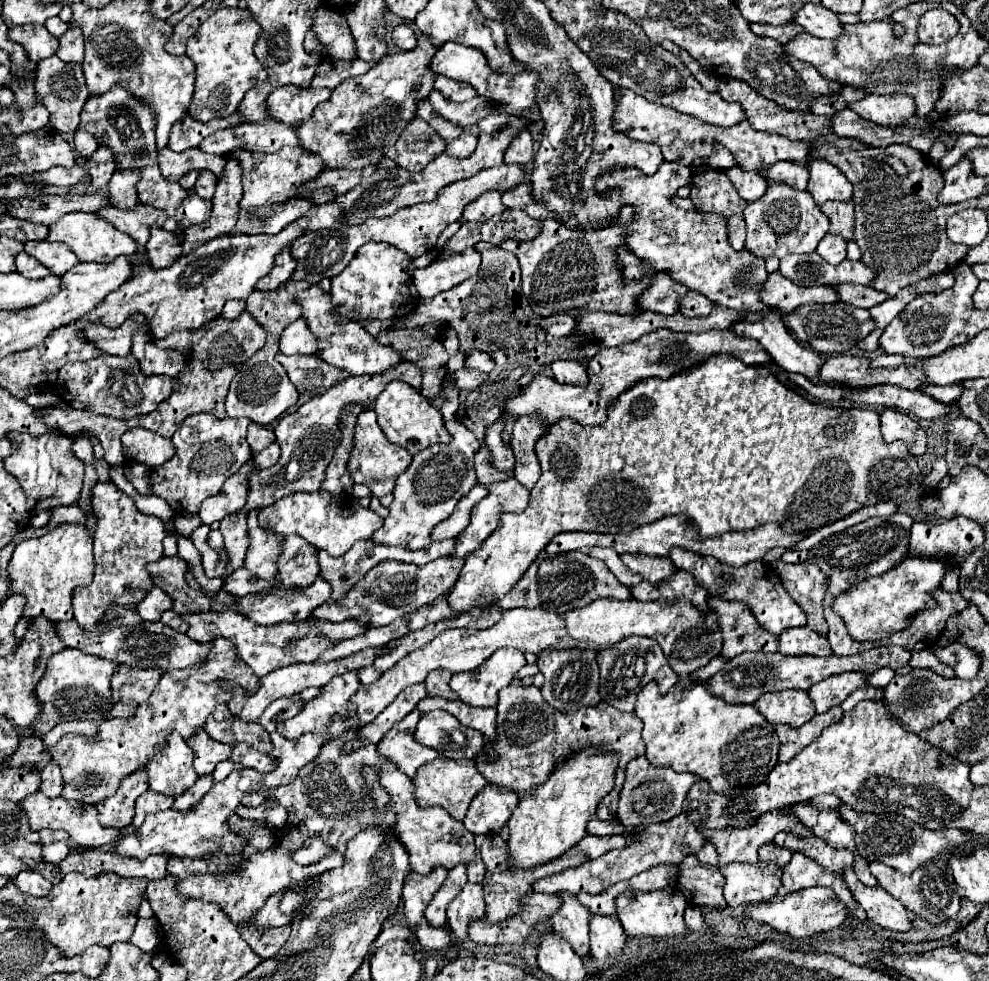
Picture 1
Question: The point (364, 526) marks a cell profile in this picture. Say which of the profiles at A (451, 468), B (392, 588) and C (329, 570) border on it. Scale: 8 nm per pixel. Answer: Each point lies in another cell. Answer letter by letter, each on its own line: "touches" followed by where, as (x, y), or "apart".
A: touches (379, 528)
B: apart
C: touches (345, 552)

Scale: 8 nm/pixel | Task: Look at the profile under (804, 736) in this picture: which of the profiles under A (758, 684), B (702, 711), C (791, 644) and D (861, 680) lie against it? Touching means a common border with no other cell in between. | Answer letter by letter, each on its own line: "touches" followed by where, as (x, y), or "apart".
A: apart
B: touches (779, 743)
C: apart
D: touches (826, 711)

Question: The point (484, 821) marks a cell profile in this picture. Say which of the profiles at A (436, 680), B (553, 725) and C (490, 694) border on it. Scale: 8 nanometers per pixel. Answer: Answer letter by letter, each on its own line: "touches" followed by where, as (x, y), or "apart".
A: apart
B: touches (504, 790)
C: apart

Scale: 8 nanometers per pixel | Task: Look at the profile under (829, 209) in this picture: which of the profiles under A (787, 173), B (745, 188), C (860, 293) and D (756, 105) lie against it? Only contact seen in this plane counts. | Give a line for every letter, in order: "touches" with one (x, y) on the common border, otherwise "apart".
A: apart
B: apart
C: apart
D: touches (853, 219)

